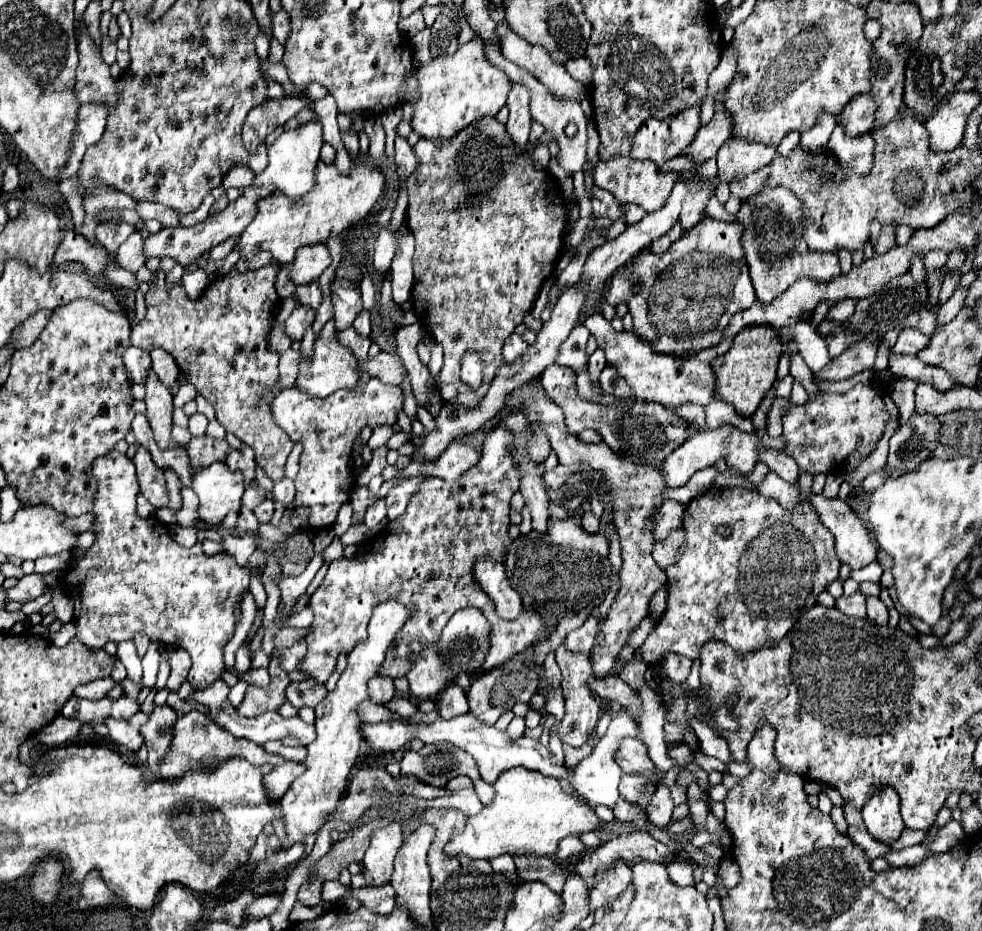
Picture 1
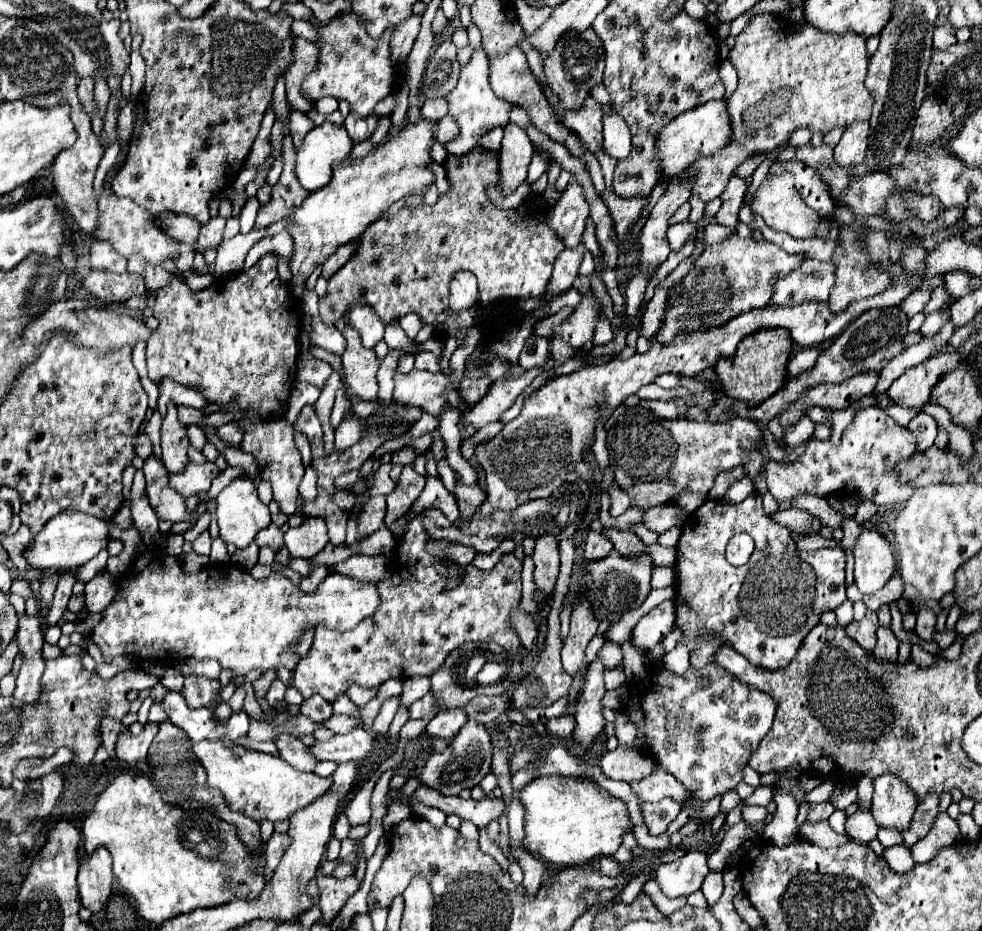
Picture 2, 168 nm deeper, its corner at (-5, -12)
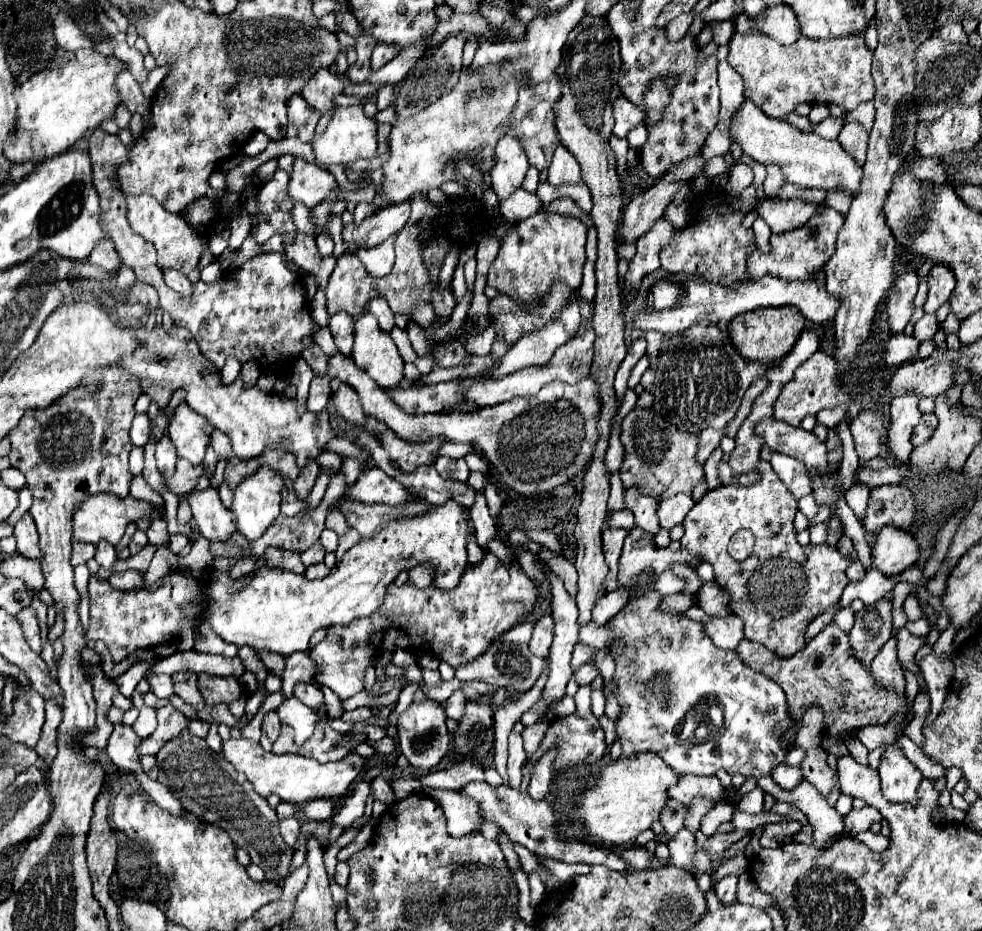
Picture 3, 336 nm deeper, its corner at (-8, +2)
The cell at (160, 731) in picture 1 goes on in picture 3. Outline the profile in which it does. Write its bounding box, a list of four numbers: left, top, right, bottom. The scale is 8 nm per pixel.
[160,736,294,884]

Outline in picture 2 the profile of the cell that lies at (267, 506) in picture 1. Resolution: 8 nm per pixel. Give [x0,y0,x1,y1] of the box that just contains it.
[255,524,283,550]

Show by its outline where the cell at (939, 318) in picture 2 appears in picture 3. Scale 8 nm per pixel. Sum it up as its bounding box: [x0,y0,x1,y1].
[914,314,938,342]

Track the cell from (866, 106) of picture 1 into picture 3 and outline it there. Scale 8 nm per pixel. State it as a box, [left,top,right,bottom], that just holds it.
[838,120,868,166]

